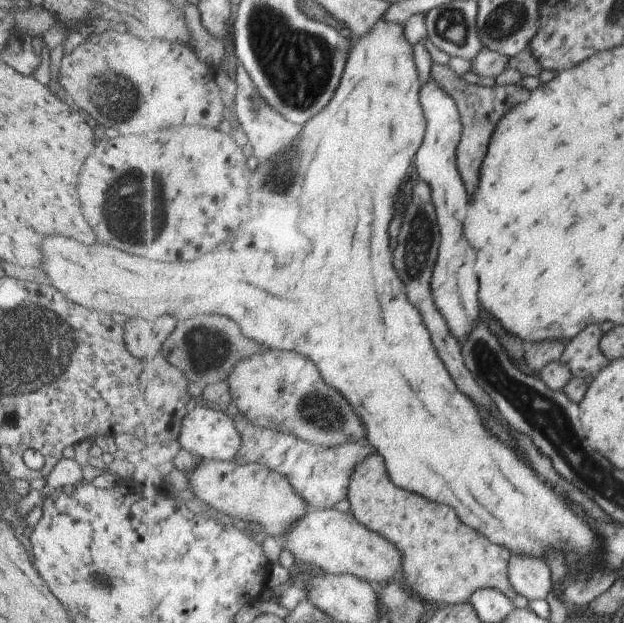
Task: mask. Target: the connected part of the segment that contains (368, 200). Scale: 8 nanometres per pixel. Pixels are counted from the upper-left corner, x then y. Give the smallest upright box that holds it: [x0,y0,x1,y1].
[42,19,602,585]

